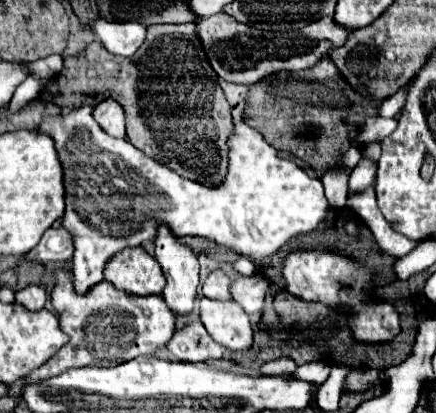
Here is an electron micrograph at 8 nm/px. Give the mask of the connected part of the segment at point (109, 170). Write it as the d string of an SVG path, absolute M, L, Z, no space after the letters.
M82 105L74 109L70 115L48 117L40 133L54 139L56 153L64 173L64 189L66 189L66 209L62 215L62 227L72 235L74 241L74 287L78 293L90 289L104 279L106 263L128 247L140 247L146 241L156 241L158 227L168 225L174 237L202 237L210 239L222 247L232 249L240 258L233 263L235 271L249 276L256 271L256 261L272 257L278 253L292 237L314 231L322 221L326 221L330 213L330 203L324 195L324 187L316 177L310 177L304 169L288 159L280 159L272 145L266 145L262 133L258 129L248 127L246 123L236 123L232 133L228 135L228 171L224 183L216 187L202 185L192 179L180 177L174 169L168 169L154 157L136 149L128 139L116 139L106 135L98 123L92 119L92 107Z

